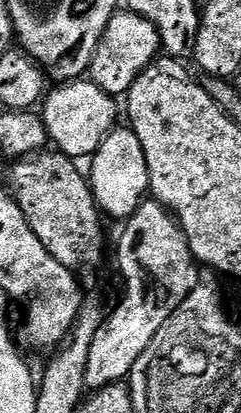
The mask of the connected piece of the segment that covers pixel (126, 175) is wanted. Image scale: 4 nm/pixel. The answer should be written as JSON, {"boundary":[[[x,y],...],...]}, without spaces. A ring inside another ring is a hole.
{"boundary":[[[118,125],[109,137],[98,146],[98,152],[89,160],[88,178],[94,199],[107,216],[125,221],[144,202],[150,190],[148,161],[140,145],[140,137],[129,126]],[[110,214],[110,215],[109,215]]]}

